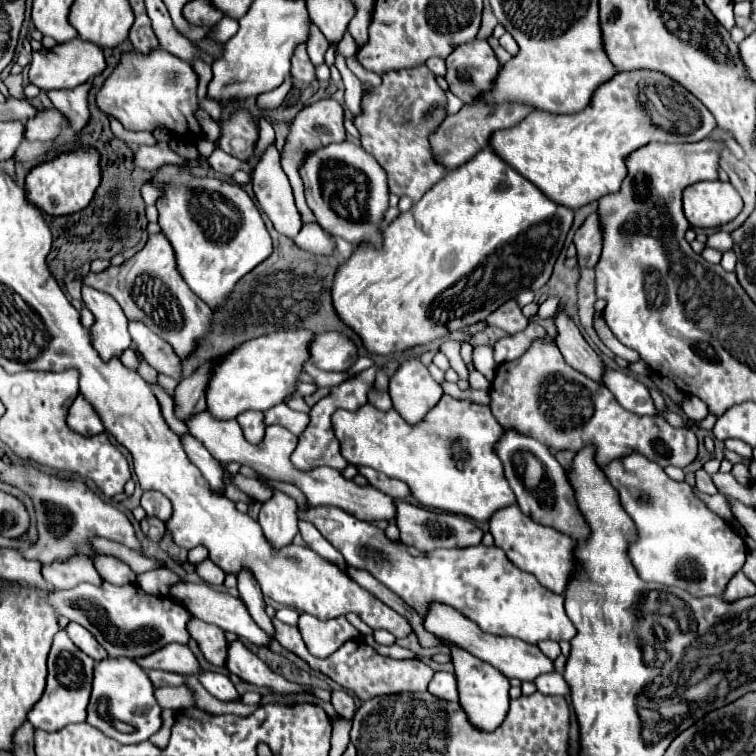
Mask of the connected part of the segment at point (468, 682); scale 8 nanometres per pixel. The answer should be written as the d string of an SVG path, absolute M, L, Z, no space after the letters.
M462 648L452 650L450 654L452 654L452 662L456 666L460 706L464 710L464 714L468 716L468 722L472 722L472 726L476 726L478 730L484 730L484 732L498 728L508 712L508 702L510 702L508 678L500 670L496 670L492 664L486 664L484 660L474 658L472 654L468 654Z

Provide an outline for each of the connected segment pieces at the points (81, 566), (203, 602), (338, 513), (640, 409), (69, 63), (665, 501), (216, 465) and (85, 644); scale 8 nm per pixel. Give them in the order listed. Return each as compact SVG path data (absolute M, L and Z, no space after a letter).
M82 556L70 558L66 562L54 562L52 566L42 566L42 574L50 584L64 590L70 590L82 582L88 582L94 586L100 586L104 582L98 570L94 568L94 564Z
M182 582L182 584L172 586L170 588L170 596L178 604L186 606L186 610L190 610L198 620L208 622L208 624L216 624L224 632L232 632L232 634L236 634L240 638L246 638L248 642L252 642L256 646L270 646L270 642L272 642L272 638L262 628L258 628L256 622L250 618L250 614L246 610L246 604L238 596L214 590L208 584L190 584L190 582Z
M306 502L304 512L298 512L298 518L314 524L350 566L374 574L422 616L426 604L438 600L454 606L488 634L514 636L530 644L538 644L540 640L572 640L576 636L576 628L562 606L564 596L546 590L532 574L518 570L498 546L488 548L480 544L456 550L420 552L412 546L406 548L402 542L390 542L384 530L336 506L310 506L310 502Z
M606 368L602 374L602 382L614 394L614 398L618 400L618 404L622 408L626 408L634 414L640 414L640 416L658 414L648 388L642 382L638 382L636 378L632 378L630 374Z
M74 38L70 42L56 44L52 50L42 48L38 52L34 52L32 62L30 62L30 70L28 70L28 80L30 80L30 84L38 86L40 90L76 88L78 84L84 84L86 80L92 80L94 76L98 76L104 68L106 68L106 62L104 62L102 48L92 42L84 42L80 38Z
M628 454L622 458L612 460L610 464L602 466L602 472L610 480L610 484L618 490L622 508L632 518L636 526L636 542L628 546L628 556L638 570L640 578L646 582L660 582L666 586L676 586L694 594L696 598L702 596L722 596L728 580L742 570L746 558L746 544L734 532L734 528L724 522L718 514L714 514L692 490L686 482L676 482L666 472L648 460L642 454Z
M186 434L182 438L182 444L184 444L184 450L190 456L190 460L200 468L202 476L208 480L210 490L214 494L224 494L224 480L222 480L224 468L222 468L222 464L194 436Z
M70 622L68 628L66 628L66 632L68 632L70 640L72 640L84 654L88 654L90 658L94 658L96 662L100 662L100 660L106 658L106 650L102 650L102 646L98 646L96 638L94 638L84 626L80 626L80 624L76 624L76 622Z

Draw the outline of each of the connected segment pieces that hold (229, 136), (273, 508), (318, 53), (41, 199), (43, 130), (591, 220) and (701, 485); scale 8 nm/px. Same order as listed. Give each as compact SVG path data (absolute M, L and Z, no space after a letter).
M236 112L228 122L222 124L220 148L230 156L248 160L256 140L258 140L258 128L252 122L250 114L246 112Z
M274 490L274 498L262 504L258 524L274 550L282 550L292 544L298 534L298 518L296 518L296 502L286 494Z
M310 22L310 38L308 38L306 46L308 46L308 56L310 56L312 64L314 64L314 66L324 64L324 52L328 50L330 44L326 42L326 38L322 38L320 30L318 30L312 22Z
M76 150L68 154L60 154L58 158L36 166L26 176L26 200L34 202L38 210L50 216L68 216L84 210L100 184L100 166L98 166L98 152L94 150Z
M56 108L40 110L34 118L30 118L24 124L24 138L30 142L34 142L34 140L52 142L66 126L68 126L66 118Z
M596 212L590 214L574 234L574 246L576 246L578 268L594 268L602 250L602 234Z
M698 470L696 472L696 488L702 494L710 494L710 496L714 496L718 492L716 486L714 486L714 482L712 482L712 478L710 478L710 474L706 470Z

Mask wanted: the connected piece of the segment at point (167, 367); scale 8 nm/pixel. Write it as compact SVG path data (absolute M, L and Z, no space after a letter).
M132 320L128 326L128 332L132 336L132 342L136 344L138 352L144 356L144 360L156 368L160 374L168 374L172 378L178 378L180 372L180 358L174 354L174 350L158 338L148 326L144 326L138 320Z

